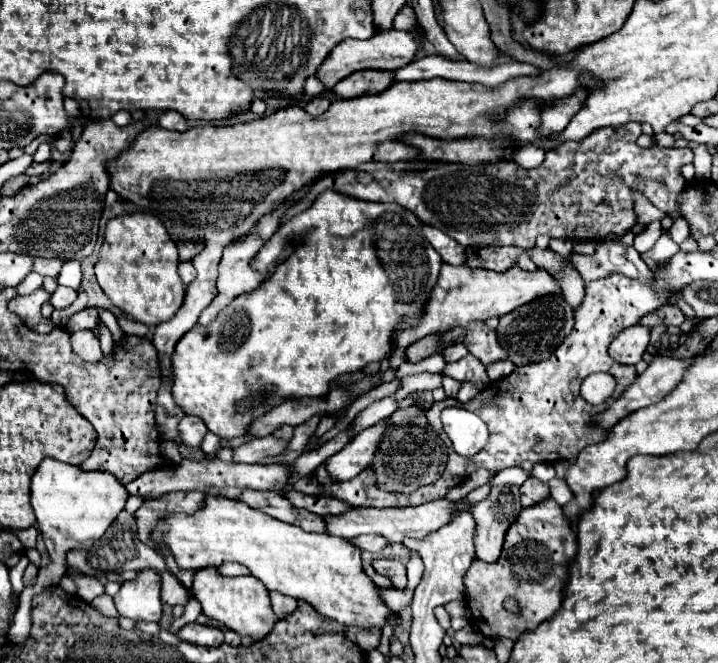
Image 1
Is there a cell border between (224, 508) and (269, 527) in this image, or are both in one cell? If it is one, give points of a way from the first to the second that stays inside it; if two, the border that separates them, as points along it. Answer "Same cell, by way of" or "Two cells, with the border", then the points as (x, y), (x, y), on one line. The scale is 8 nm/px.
Same cell, by way of (242, 524)

